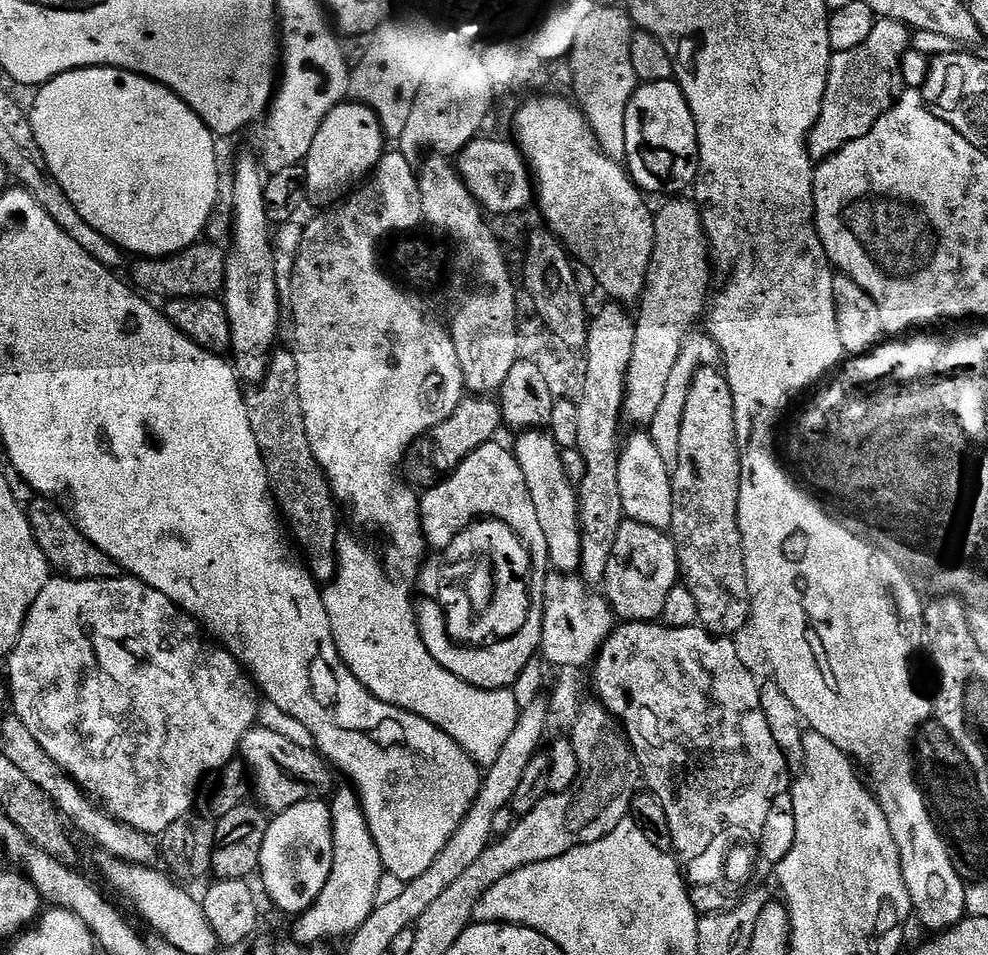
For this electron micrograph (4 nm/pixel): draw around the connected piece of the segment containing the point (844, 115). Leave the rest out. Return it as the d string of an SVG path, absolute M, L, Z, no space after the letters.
M880 18L875 21L866 42L856 49L832 53L824 105L818 122L808 135L808 150L813 161L827 160L850 142L870 134L873 123L890 111L899 96L906 91L903 78L896 73L896 67L900 64L896 55L899 52L907 53L909 48L900 40L893 40L891 23Z

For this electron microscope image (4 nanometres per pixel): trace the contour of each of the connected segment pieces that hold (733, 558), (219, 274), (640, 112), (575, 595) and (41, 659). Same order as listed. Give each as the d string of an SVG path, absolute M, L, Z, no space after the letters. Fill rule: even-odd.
M701 366L694 374L692 394L693 396L688 398L686 402L686 414L682 416L682 447L678 450L678 466L671 472L673 486L673 522L670 527L670 535L672 537L672 543L676 545L676 562L679 575L682 577L682 584L690 590L690 593L693 594L697 602L699 623L707 628L709 632L717 636L732 638L752 618L752 587L746 574L744 537L740 535L740 466L742 463L742 448L738 443L738 437L736 435L734 398L728 385L728 378L719 367L708 368L708 366ZM699 396L712 396L712 416L700 416L699 410L696 409L697 398ZM698 466L700 467L700 488L696 488L696 468Z
M204 243L191 244L186 250L172 256L137 259L132 268L131 279L152 298L164 296L168 300L191 300L197 296L215 297L224 287L226 252L225 249Z
M675 79L641 83L626 106L626 150L628 174L645 193L680 194L701 175L700 147L694 114Z
M555 570L549 573L543 615L545 625L542 626L539 655L543 658L545 656L556 670L568 667L587 669L595 661L601 646L612 633L614 609L609 604L607 595L585 584L579 575Z
M131 574L119 575L116 577L113 575L111 578L49 579L42 594L34 598L34 606L30 606L30 614L26 618L22 634L12 653L6 657L10 704L14 714L22 722L26 722L30 734L38 738L38 746L42 746L44 753L62 771L67 772L78 787L99 802L105 812L109 812L123 824L128 824L142 833L162 834L170 826L170 822L178 822L178 818L193 811L198 789L205 783L206 778L219 773L224 765L237 755L241 747L238 738L246 737L238 734L230 724L208 724L210 718L206 718L206 714L220 714L216 706L218 704L216 698L220 698L218 694L220 684L216 682L216 649L212 654L212 666L206 668L206 678L202 680L202 656L200 658L196 656L196 652L202 652L202 641L205 639L201 625L158 588L151 588L144 580Z

